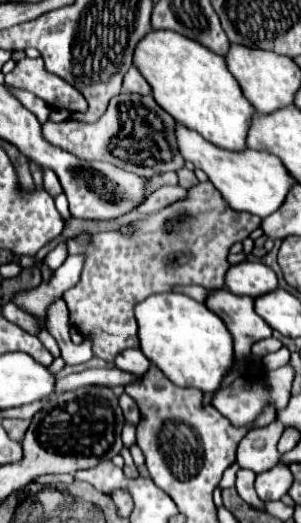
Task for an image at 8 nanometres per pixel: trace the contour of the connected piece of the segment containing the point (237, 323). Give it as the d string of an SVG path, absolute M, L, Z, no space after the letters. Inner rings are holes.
M227 289L211 291L207 303L213 313L217 313L235 341L235 355L245 357L251 353L251 345L265 337L271 337L271 327L257 315L253 299L241 299Z

